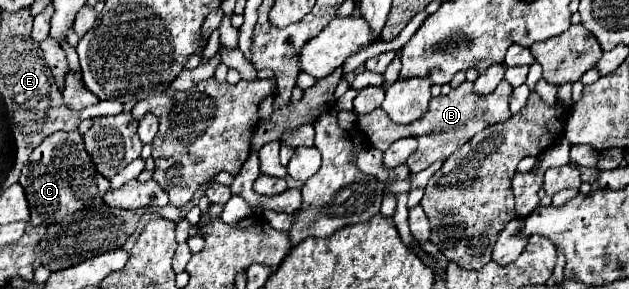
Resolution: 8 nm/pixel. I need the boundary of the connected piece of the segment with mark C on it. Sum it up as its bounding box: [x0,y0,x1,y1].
[20,131,110,225]

